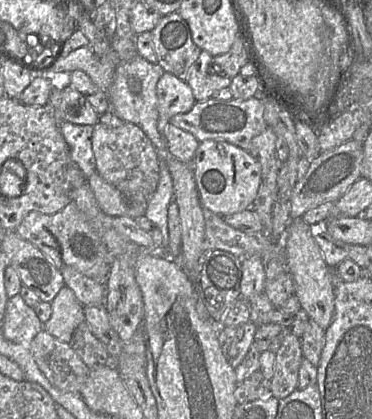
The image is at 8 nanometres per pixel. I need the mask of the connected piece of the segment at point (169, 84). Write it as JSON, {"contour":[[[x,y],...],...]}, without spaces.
{"contour":[[[165,72],[157,83],[157,98],[158,130],[164,137],[170,119],[177,114],[188,113],[197,102],[188,83],[169,72]]]}

